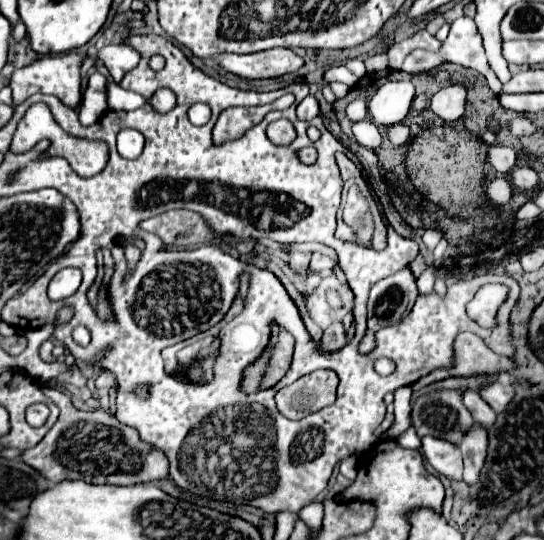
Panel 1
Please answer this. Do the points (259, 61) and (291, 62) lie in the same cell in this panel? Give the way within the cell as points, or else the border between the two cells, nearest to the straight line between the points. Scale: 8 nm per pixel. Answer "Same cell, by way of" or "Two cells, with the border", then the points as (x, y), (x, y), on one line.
Same cell, by way of (275, 62)

